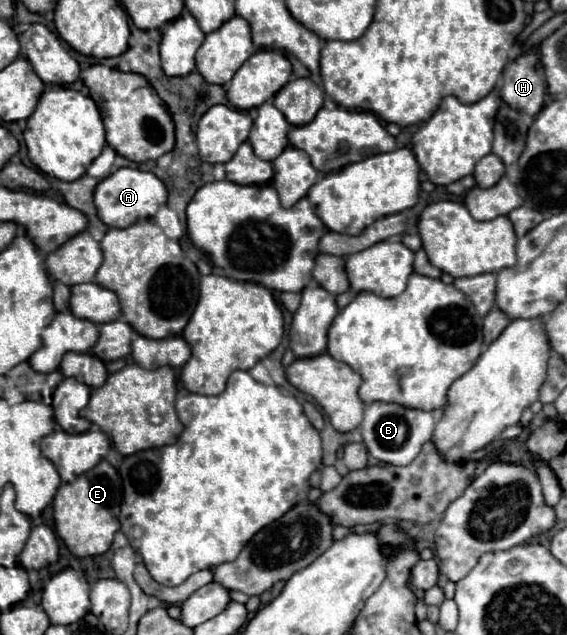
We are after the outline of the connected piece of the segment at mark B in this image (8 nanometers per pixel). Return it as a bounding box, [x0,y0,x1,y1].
[361,403,435,465]

